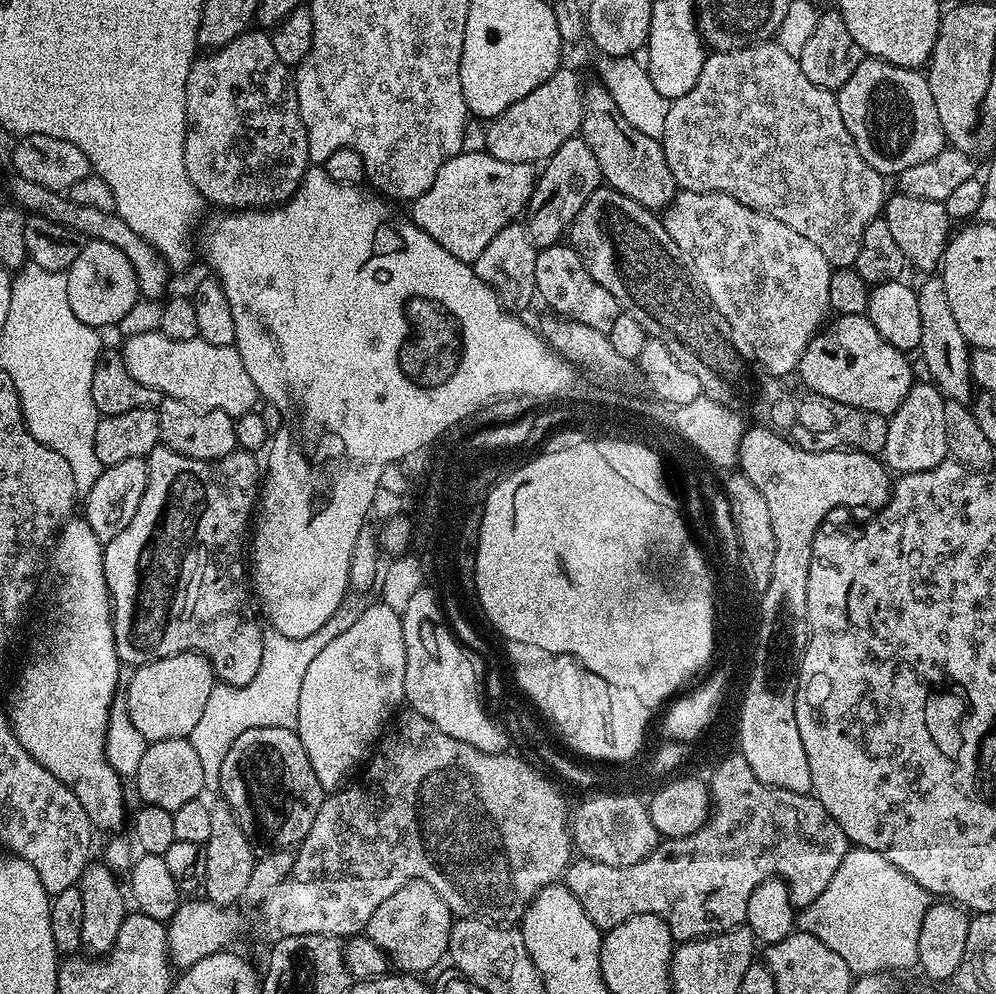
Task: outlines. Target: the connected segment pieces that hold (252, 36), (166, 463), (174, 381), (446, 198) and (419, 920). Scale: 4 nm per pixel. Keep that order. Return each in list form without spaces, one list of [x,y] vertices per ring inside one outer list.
[[[249,30],[238,38],[226,42],[221,48],[197,55],[192,61],[192,69],[186,78],[186,138],[184,139],[184,157],[186,158],[186,174],[196,191],[209,205],[217,204],[220,210],[247,210],[249,208],[267,208],[279,206],[289,200],[300,188],[304,175],[310,170],[308,159],[308,143],[306,142],[306,126],[302,126],[302,114],[298,110],[298,98],[293,73],[289,65],[278,58],[272,45],[271,35],[267,31],[255,32]]]
[[[157,446],[146,459],[148,477],[142,500],[138,502],[138,510],[134,510],[134,518],[130,518],[130,526],[126,526],[126,530],[122,530],[122,534],[118,534],[113,540],[104,544],[104,578],[111,605],[112,634],[116,657],[120,659],[121,665],[139,666],[154,662],[158,658],[170,658],[174,654],[199,652],[210,662],[215,679],[219,683],[231,684],[233,688],[241,688],[254,678],[254,674],[258,674],[258,666],[262,664],[262,650],[264,649],[264,632],[262,627],[260,628],[261,621],[259,619],[256,621],[252,617],[251,610],[248,609],[250,584],[246,579],[246,533],[249,531],[250,521],[253,519],[254,509],[258,504],[258,493],[262,487],[261,461],[259,464],[253,453],[243,450],[234,451],[226,458],[217,460],[195,460],[163,446]]]
[[[151,330],[152,332],[136,332],[128,341],[124,344],[124,352],[122,351],[122,359],[126,370],[132,375],[132,377],[139,382],[144,388],[153,388],[160,392],[161,397],[169,400],[180,400],[184,404],[191,404],[194,408],[217,408],[222,410],[226,415],[233,418],[253,411],[257,407],[256,400],[258,401],[258,393],[254,382],[250,382],[250,374],[246,374],[246,366],[242,366],[242,358],[238,354],[238,350],[235,346],[210,346],[210,342],[206,342],[202,339],[194,340],[175,340],[174,338],[166,338],[166,334],[162,334],[158,330]]]
[[[463,151],[441,166],[434,186],[430,186],[426,194],[411,201],[410,219],[426,230],[438,246],[450,250],[454,258],[475,262],[478,254],[490,246],[490,238],[527,209],[537,175],[537,169],[530,164],[498,162],[498,158],[489,156],[487,151]]]
[[[421,880],[406,882],[374,914],[370,914],[366,935],[383,952],[388,954],[388,963],[400,974],[425,974],[448,954],[453,914],[442,902],[438,890]]]

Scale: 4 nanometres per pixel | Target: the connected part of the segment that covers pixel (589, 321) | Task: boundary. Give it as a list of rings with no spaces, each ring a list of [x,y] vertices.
[[[567,242],[551,244],[536,253],[534,262],[534,282],[537,293],[549,304],[551,311],[566,320],[580,322],[582,326],[594,326],[594,330],[608,332],[614,326],[614,318],[621,314],[620,303],[610,294],[610,290],[598,286],[584,265],[584,259]]]

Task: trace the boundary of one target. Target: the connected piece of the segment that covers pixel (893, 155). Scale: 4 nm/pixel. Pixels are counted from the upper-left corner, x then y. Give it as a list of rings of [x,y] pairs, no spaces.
[[[865,58],[838,89],[836,101],[862,158],[881,174],[899,174],[906,166],[918,166],[918,162],[934,158],[946,147],[938,110],[934,110],[934,94],[930,94],[923,71]]]

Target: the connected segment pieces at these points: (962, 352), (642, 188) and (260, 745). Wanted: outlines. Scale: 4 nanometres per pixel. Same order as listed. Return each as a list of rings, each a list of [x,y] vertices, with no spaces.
[[[932,274],[916,288],[918,298],[918,314],[922,318],[922,338],[918,355],[924,359],[924,364],[928,367],[931,383],[935,384],[945,397],[953,400],[971,401],[974,396],[974,381],[970,370],[970,345],[958,327],[958,322],[954,319],[950,298],[946,295],[944,277],[940,274]]]
[[[601,83],[589,85],[584,93],[583,122],[579,131],[598,161],[601,179],[640,205],[658,212],[666,208],[676,195],[678,185],[666,162],[663,143],[647,138],[626,121],[618,104]]]
[[[251,728],[238,734],[234,746],[230,746],[230,754],[226,754],[226,758],[222,762],[218,787],[220,787],[221,794],[224,795],[221,796],[223,803],[227,804],[229,810],[232,811],[234,818],[248,839],[252,842],[261,840],[262,843],[268,844],[264,846],[272,850],[291,849],[293,846],[299,845],[300,841],[306,838],[306,834],[310,834],[310,826],[314,826],[314,818],[318,818],[318,810],[326,795],[324,787],[318,782],[318,778],[314,778],[314,768],[310,766],[310,758],[306,758],[306,750],[302,746],[300,737],[291,728]]]

